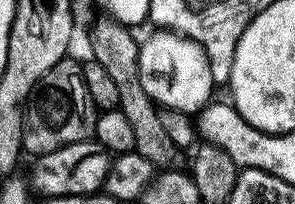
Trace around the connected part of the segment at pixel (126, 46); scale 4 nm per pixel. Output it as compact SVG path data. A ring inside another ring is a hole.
M102 18L95 24L95 30L91 34L90 55L109 73L113 78L113 96L119 99L118 111L125 114L129 126L133 126L133 138L135 139L134 151L141 154L150 164L155 165L159 170L171 170L181 156L181 150L177 147L172 138L166 134L161 126L159 114L160 109L145 94L145 86L141 86L141 74L139 73L139 45L138 39L131 37L132 29L126 24L120 24L118 20Z

